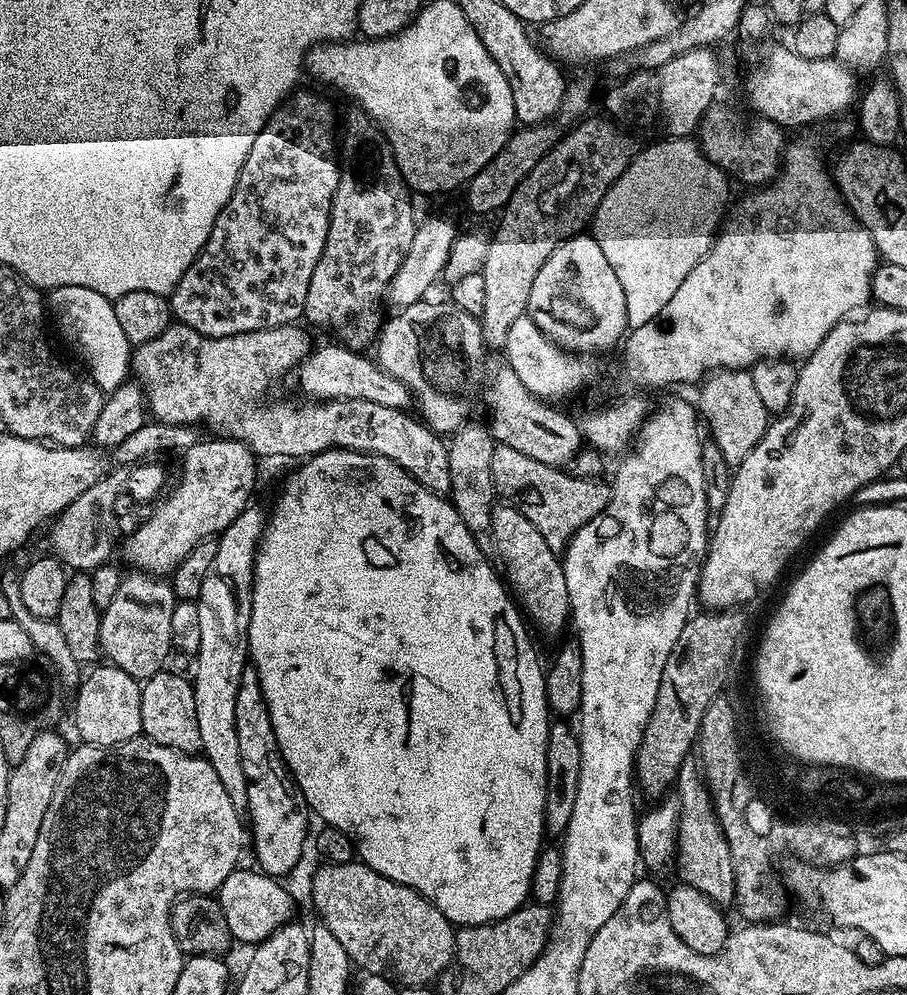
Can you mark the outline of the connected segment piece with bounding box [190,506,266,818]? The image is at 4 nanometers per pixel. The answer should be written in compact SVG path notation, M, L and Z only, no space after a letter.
M249 506L242 510L242 514L238 514L238 518L234 518L234 522L230 522L230 526L226 526L226 530L220 533L216 540L218 546L218 558L214 558L214 566L212 572L206 574L206 582L202 582L202 594L195 600L198 606L198 622L200 623L200 631L202 642L198 642L198 650L194 654L196 660L196 673L191 673L190 679L192 689L194 690L194 702L196 703L196 713L198 714L198 738L200 739L200 752L205 760L210 762L210 766L214 766L214 770L218 773L218 778L222 781L222 787L225 788L230 802L234 802L234 810L242 818L248 815L248 783L246 782L246 770L242 770L242 750L238 750L238 730L236 729L236 703L238 702L238 690L240 683L244 677L244 669L249 667L248 658L248 635L250 634L250 610L252 609L252 583L254 582L254 562L256 554L260 546L260 540L264 537L264 529L266 527L266 512L255 506Z

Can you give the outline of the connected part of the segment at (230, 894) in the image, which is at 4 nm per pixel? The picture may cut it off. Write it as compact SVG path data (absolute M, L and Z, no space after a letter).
M237 866L232 871L230 878L222 882L216 897L222 906L233 939L237 943L244 942L247 946L255 946L276 931L280 925L289 923L293 919L293 912L296 912L296 905L289 889L284 889L280 885L283 883L277 877L267 876L255 867L244 867Z

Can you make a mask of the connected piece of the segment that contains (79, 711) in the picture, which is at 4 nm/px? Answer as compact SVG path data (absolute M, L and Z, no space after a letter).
M105 663L103 667L93 667L93 672L89 676L87 673L75 689L76 732L83 743L109 748L141 735L142 684L126 674L126 670L118 670L113 664Z

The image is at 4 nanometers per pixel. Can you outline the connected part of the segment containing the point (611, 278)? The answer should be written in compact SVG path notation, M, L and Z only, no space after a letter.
M591 234L571 236L546 258L534 286L530 286L527 315L559 348L573 354L604 352L625 339L629 331L626 294L606 262L599 239Z

